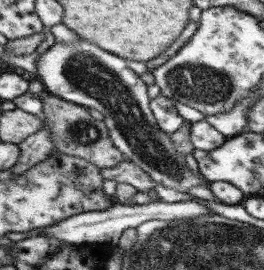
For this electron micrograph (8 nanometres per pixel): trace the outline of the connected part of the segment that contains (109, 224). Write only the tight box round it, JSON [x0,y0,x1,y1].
[34,201,213,247]

